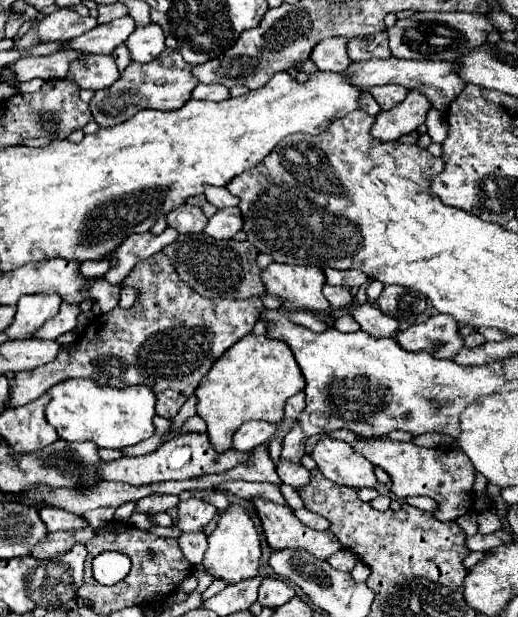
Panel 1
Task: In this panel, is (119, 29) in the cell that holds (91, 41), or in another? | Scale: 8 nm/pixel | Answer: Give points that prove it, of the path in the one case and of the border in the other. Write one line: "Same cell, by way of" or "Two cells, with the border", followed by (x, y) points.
Same cell, by way of (106, 42)

